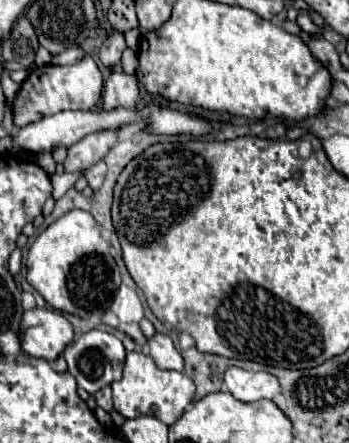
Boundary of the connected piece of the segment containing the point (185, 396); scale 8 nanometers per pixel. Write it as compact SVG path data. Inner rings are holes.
M127 353L123 379L111 383L113 389L113 405L115 409L127 417L135 419L139 415L153 415L165 425L173 425L185 411L185 407L193 401L195 385L193 381L179 371L163 371L159 369L149 355L143 353Z

